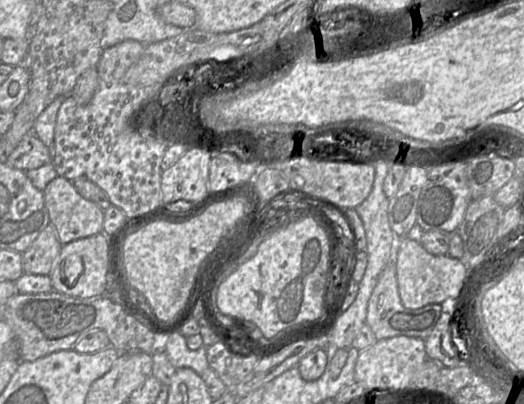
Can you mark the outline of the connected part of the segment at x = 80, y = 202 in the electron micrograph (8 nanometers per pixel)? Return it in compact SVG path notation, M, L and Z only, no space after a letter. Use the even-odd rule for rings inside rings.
M57 176L43 190L50 224L55 228L61 245L103 232L104 210L95 202L82 197L72 181Z

